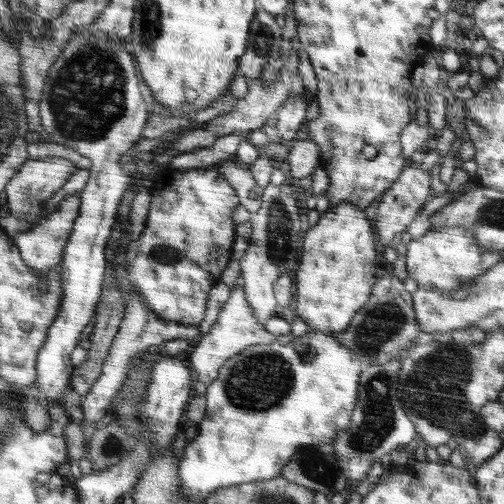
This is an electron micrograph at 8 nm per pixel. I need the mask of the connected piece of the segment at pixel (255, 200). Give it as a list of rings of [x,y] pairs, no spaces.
[[[228,159],[214,165],[220,178],[235,191],[239,205],[251,214],[257,213],[261,208],[263,189],[255,182],[248,167],[232,164]]]

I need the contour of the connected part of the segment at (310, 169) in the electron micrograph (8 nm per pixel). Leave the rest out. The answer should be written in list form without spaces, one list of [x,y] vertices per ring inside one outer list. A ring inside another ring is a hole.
[[[310,139],[293,141],[288,154],[288,166],[294,178],[304,179],[312,175],[319,166],[316,142]]]

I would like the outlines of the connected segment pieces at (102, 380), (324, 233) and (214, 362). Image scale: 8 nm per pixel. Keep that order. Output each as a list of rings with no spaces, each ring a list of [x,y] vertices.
[[[134,286],[130,288],[130,296],[132,296],[132,299],[126,304],[128,307],[104,361],[102,374],[90,388],[90,392],[81,398],[80,405],[82,405],[82,415],[84,415],[85,423],[96,423],[106,416],[106,409],[118,396],[118,392],[122,390],[122,386],[128,378],[128,372],[130,372],[128,362],[134,354],[147,350],[149,346],[154,346],[154,344],[162,346],[167,340],[190,340],[200,334],[199,326],[182,326],[158,319],[148,308],[145,308],[146,304],[140,300]]]
[[[340,202],[328,208],[320,220],[302,235],[302,257],[296,272],[296,309],[297,317],[302,318],[309,330],[326,334],[346,330],[352,318],[368,302],[372,287],[378,276],[376,269],[376,242],[374,242],[374,225],[370,224],[365,210],[353,203]]]
[[[242,277],[236,280],[236,286],[224,303],[222,311],[210,330],[202,335],[198,345],[191,348],[190,365],[194,380],[204,382],[206,386],[218,376],[218,372],[229,358],[242,353],[245,348],[252,345],[269,345],[276,343],[276,335],[258,325],[257,319],[251,314],[251,306],[246,302],[244,294],[244,280]]]

